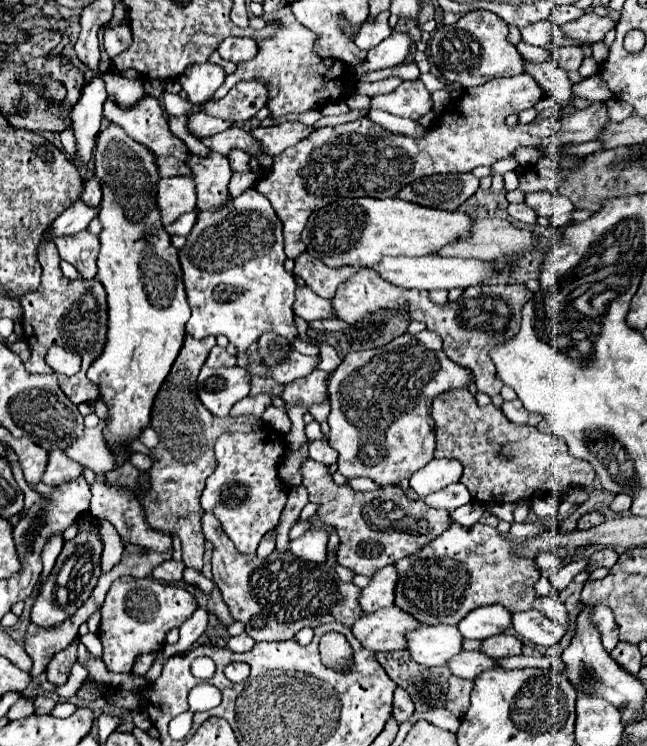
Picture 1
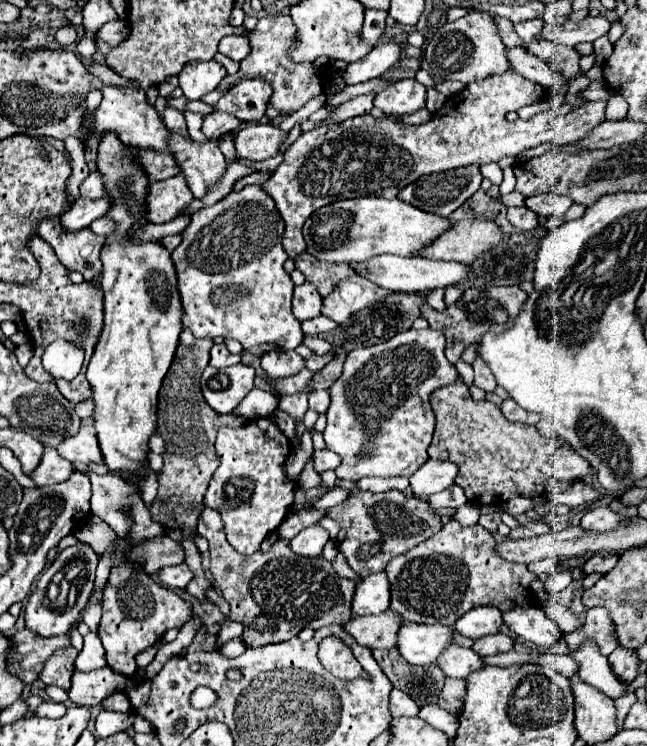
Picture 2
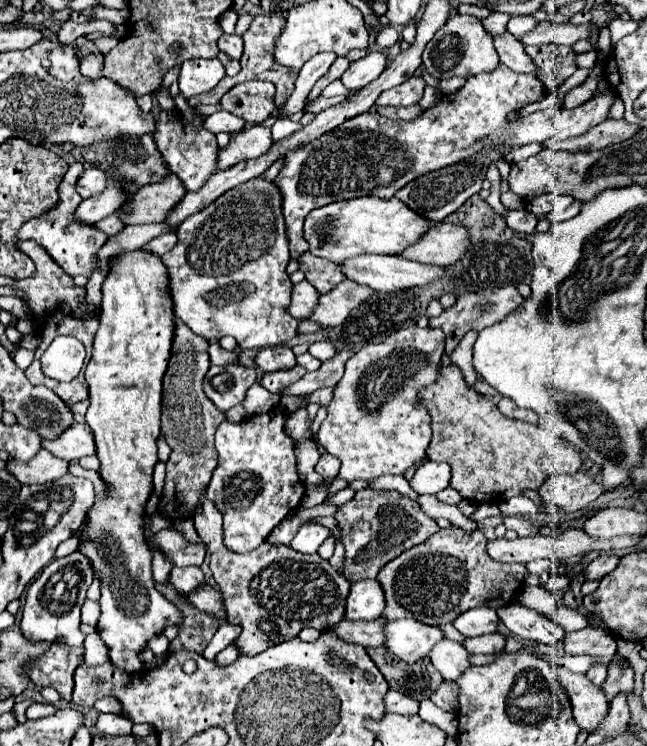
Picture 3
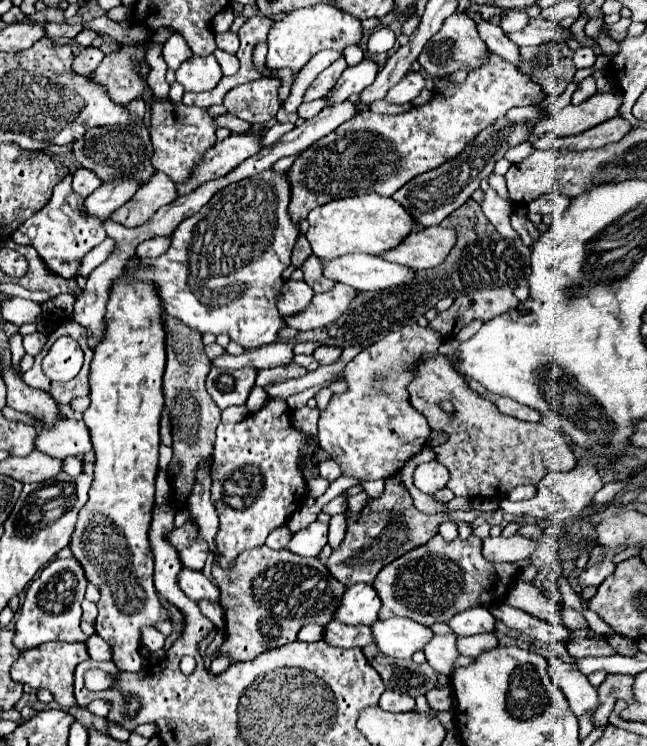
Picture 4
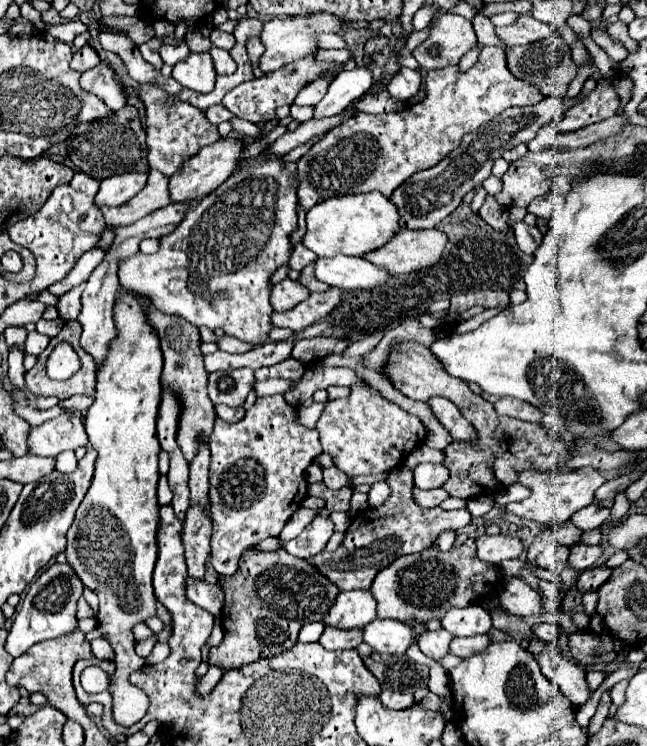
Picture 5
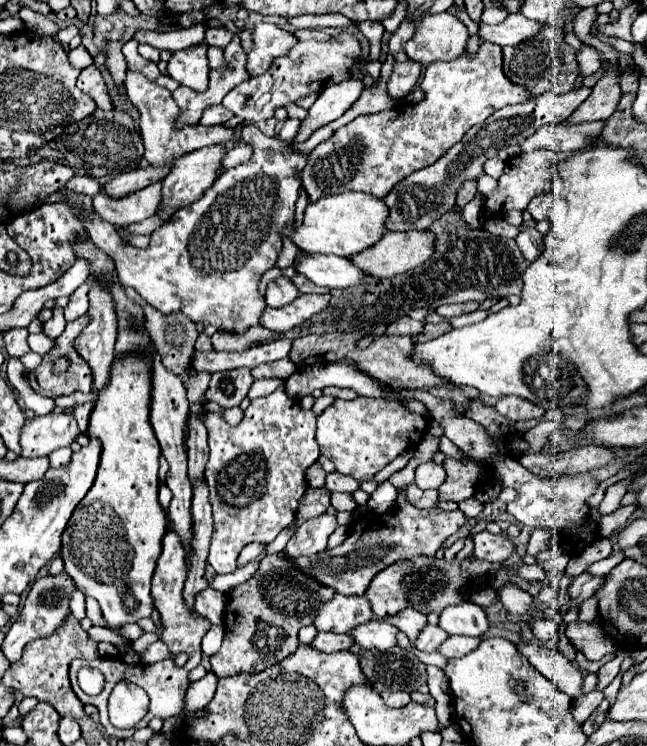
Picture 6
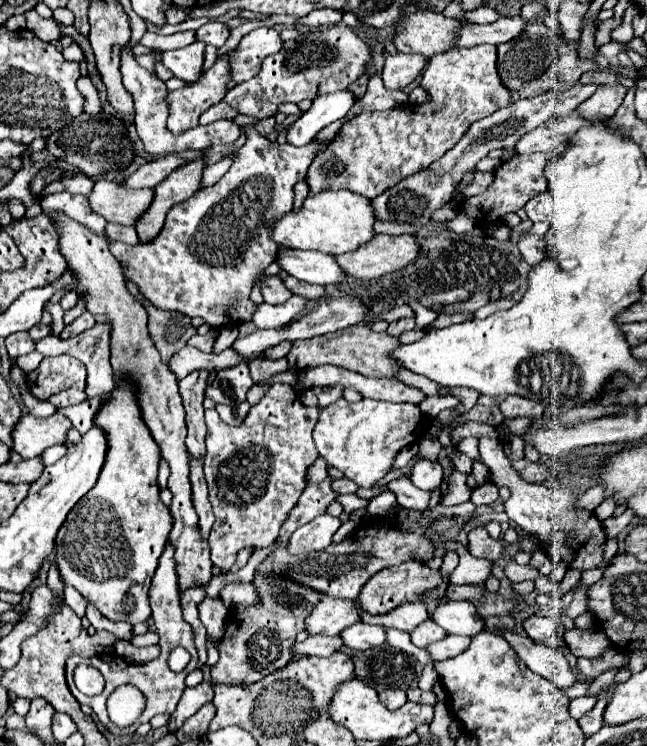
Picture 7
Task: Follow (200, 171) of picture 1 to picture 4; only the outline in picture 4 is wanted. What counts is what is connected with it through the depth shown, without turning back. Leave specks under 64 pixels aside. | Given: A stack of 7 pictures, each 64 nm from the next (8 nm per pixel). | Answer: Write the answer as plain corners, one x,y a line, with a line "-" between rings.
152,98
152,120
150,120
150,138
154,146
152,166
158,172
168,174
176,184
182,184
192,176
192,172
204,162
204,152
216,144
216,126
208,112
198,106
174,104
170,100
154,100

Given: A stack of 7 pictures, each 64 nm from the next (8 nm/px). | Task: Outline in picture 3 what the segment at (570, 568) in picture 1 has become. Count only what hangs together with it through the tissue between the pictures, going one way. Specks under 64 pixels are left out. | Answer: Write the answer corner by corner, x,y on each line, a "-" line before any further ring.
553,575
545,584
544,588
550,593
556,593
560,590
564,590
568,587
569,581
566,575
556,576

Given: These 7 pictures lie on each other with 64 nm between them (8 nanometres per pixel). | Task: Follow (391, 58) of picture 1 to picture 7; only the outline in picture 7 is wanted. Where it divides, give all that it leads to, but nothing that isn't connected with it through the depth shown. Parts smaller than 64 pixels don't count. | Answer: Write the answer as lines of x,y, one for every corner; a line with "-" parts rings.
348,88
340,92
330,92
328,96
318,96
312,102
310,110
304,112
288,130
288,142
294,146
308,144
324,126
344,118
354,102
356,94

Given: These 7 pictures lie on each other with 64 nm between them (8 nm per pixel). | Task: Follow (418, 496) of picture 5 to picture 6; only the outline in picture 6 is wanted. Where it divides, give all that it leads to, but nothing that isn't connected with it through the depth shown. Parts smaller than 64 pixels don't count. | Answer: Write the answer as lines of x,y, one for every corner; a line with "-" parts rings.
416,484
406,488
406,498
416,508
432,508
438,504
438,490
420,490

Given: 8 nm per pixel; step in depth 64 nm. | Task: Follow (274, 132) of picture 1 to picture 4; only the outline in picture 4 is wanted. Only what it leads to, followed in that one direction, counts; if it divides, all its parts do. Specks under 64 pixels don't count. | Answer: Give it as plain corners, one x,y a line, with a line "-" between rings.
254,132
232,134
224,142
216,142
204,156
204,164
194,172
194,178
188,184
178,184
178,194
192,192
198,184
226,176
242,160
254,156
262,148
262,136

